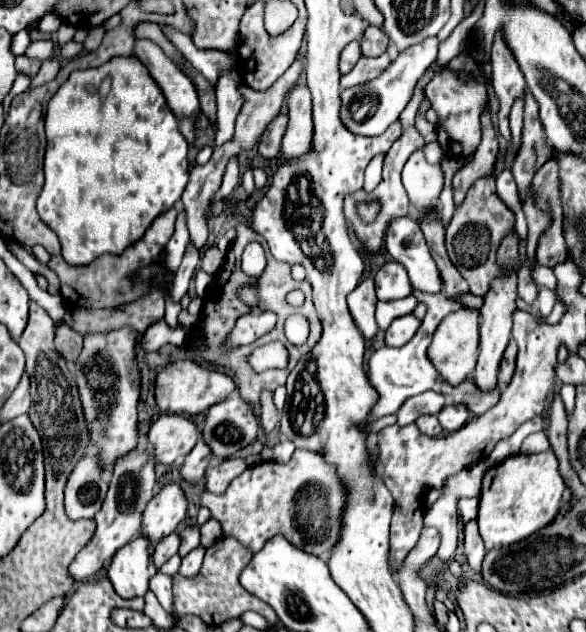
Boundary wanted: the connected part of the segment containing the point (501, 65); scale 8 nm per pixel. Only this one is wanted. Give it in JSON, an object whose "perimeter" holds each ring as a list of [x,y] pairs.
{"perimeter":[[[497,32],[493,46],[491,46],[491,64],[493,64],[493,90],[501,102],[499,108],[499,132],[505,140],[511,140],[511,132],[509,132],[509,112],[511,106],[515,102],[515,98],[523,98],[525,94],[525,78],[523,72],[513,56],[513,52],[509,52],[509,46],[505,44],[503,32]]]}

